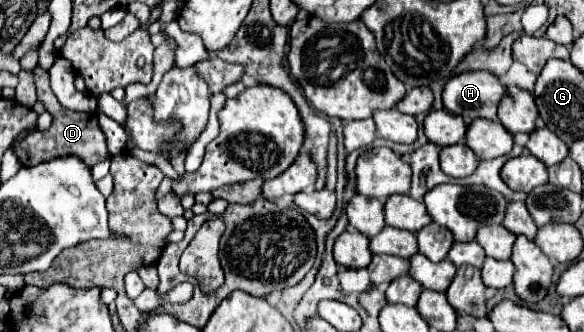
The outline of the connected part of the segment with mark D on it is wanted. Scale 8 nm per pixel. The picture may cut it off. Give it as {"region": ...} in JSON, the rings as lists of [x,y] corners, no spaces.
{"region":[[[35,67],[33,75],[35,75],[35,85],[37,85],[37,97],[45,105],[45,111],[51,113],[53,121],[51,121],[51,127],[45,133],[35,135],[37,143],[29,143],[29,137],[25,137],[25,141],[17,145],[19,161],[27,167],[43,163],[43,161],[51,161],[55,157],[63,157],[63,155],[75,155],[89,167],[95,167],[97,163],[105,161],[109,157],[109,151],[107,151],[107,141],[103,139],[103,131],[97,123],[97,115],[95,113],[77,113],[77,111],[65,109],[57,101],[55,93],[49,87],[49,73],[41,67]]]}

